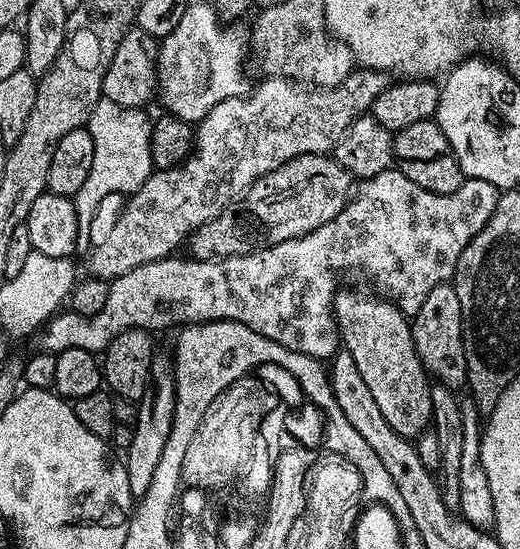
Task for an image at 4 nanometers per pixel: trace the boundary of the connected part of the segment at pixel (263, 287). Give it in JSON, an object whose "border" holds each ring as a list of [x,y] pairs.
{"border":[[[397,168],[385,169],[380,175],[357,182],[350,201],[336,219],[324,223],[324,227],[316,227],[316,231],[276,243],[271,249],[213,261],[195,261],[171,255],[132,267],[128,275],[120,275],[109,282],[108,300],[96,315],[85,317],[73,311],[59,311],[46,321],[40,329],[41,348],[55,355],[65,349],[83,349],[98,355],[110,346],[116,335],[129,329],[155,331],[170,329],[173,325],[185,327],[203,325],[205,321],[235,321],[280,343],[280,347],[285,349],[319,359],[333,358],[340,349],[338,323],[334,320],[334,298],[340,289],[338,276],[341,273],[363,273],[375,285],[373,288],[400,312],[407,315],[418,313],[420,307],[424,307],[424,299],[428,299],[428,291],[453,278],[460,251],[464,251],[480,227],[492,219],[499,192],[492,183],[471,177],[463,180],[456,191],[433,193],[424,187],[416,187],[416,183],[398,172]]]}

